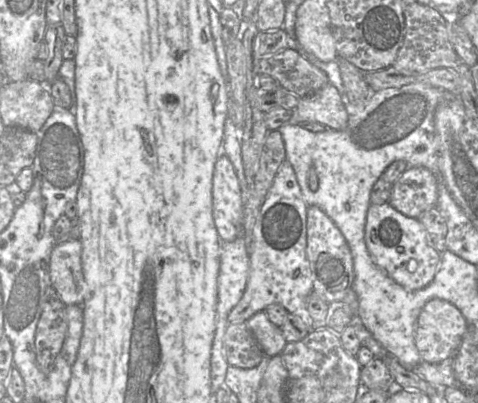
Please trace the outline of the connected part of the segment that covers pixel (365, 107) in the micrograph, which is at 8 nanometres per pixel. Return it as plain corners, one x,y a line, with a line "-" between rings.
412,83
399,88
386,88
372,92
362,106
347,106
349,113
348,126
344,130
327,129
312,132
298,124
285,124
278,130
282,133
288,160
297,177
305,202
322,209
337,225
350,243
364,243
363,230
366,229
366,218
370,196
376,181
383,175
388,166
397,160
403,160
409,167
424,167
438,178
437,134
435,132
434,114
445,98
458,97
426,83

